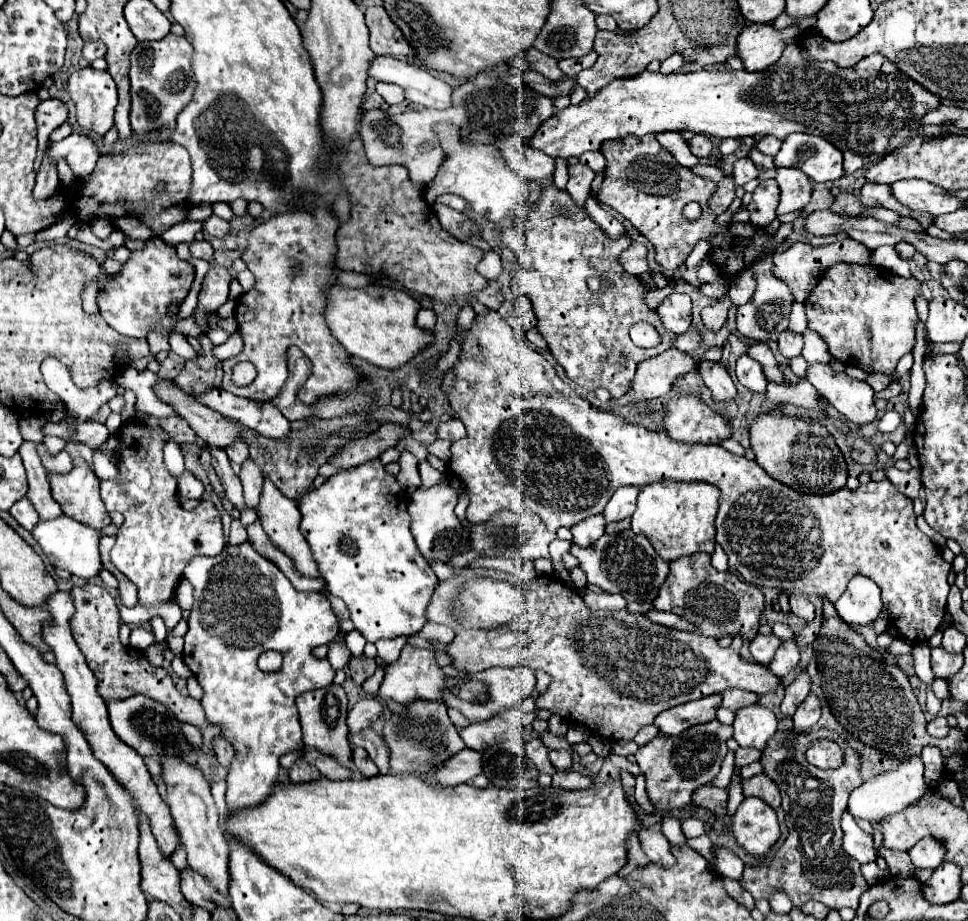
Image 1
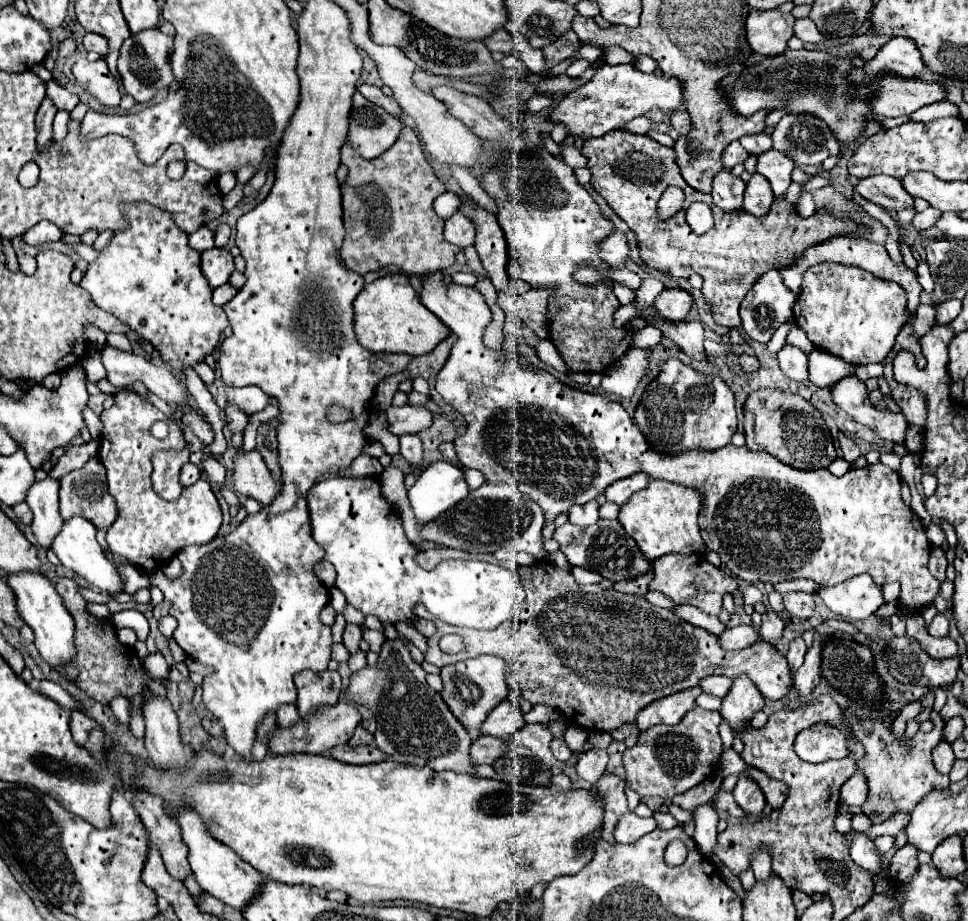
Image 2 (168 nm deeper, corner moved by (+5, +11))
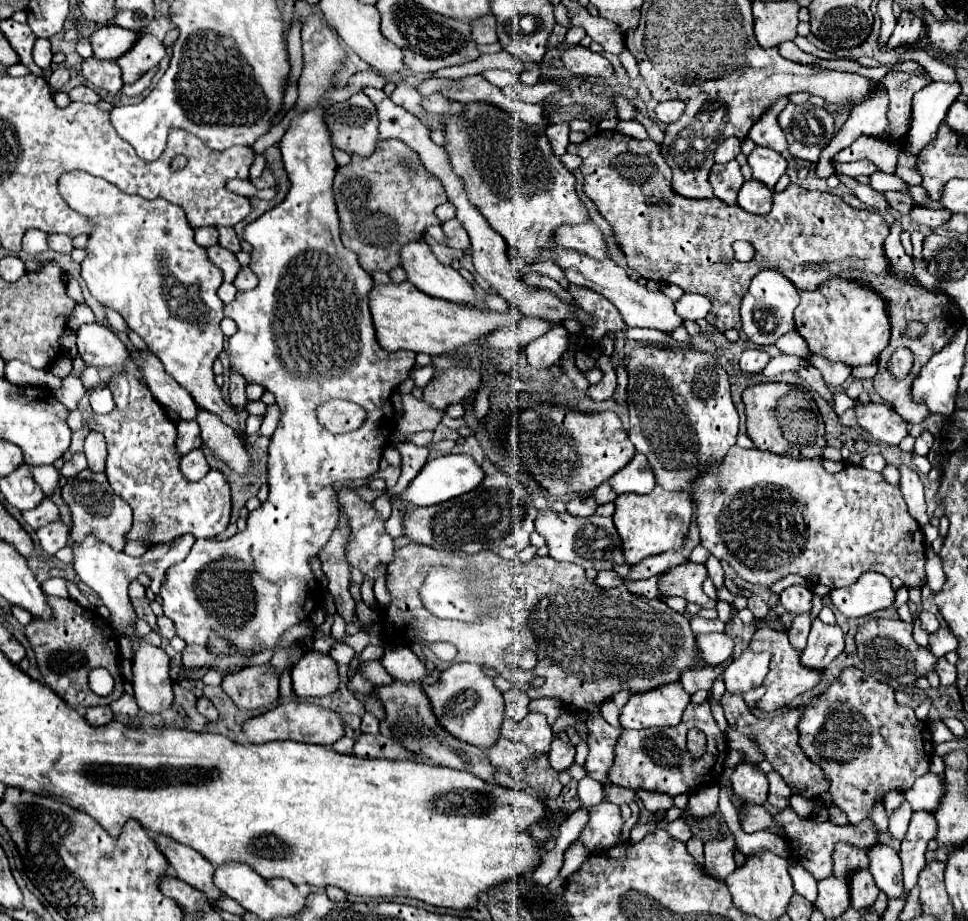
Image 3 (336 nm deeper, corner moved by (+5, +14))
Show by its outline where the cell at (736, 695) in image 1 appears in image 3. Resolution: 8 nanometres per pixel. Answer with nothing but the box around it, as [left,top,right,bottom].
[680,663,726,693]

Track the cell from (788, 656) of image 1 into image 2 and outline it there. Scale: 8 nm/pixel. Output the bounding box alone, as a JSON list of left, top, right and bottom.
[760,610,784,642]

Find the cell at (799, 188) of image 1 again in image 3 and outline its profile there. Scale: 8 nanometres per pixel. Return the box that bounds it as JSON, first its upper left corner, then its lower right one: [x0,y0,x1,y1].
[748,147,788,189]

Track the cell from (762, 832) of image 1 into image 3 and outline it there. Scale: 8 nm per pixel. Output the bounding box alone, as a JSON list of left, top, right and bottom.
[732,759,768,805]

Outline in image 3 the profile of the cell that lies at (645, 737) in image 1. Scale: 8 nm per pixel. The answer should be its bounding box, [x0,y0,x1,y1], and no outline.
[584,715,620,785]

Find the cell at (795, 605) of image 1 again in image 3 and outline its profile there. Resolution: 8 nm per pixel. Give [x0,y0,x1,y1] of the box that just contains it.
[780,585,814,615]

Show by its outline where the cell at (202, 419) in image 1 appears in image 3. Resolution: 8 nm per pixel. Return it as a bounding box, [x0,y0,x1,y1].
[78,323,130,369]

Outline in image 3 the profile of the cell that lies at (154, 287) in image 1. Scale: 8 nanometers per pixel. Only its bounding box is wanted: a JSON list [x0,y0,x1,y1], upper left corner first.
[58,171,244,435]

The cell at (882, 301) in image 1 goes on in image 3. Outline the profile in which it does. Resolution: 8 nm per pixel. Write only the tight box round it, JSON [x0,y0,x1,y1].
[794,277,890,367]

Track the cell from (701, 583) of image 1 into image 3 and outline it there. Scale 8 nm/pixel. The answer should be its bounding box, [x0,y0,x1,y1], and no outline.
[658,561,712,607]

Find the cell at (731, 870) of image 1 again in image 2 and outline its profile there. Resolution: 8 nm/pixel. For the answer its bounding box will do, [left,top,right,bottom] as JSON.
[692,804,718,856]

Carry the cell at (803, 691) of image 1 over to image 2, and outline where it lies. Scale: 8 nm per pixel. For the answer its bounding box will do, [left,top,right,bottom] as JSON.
[786,638,806,672]

